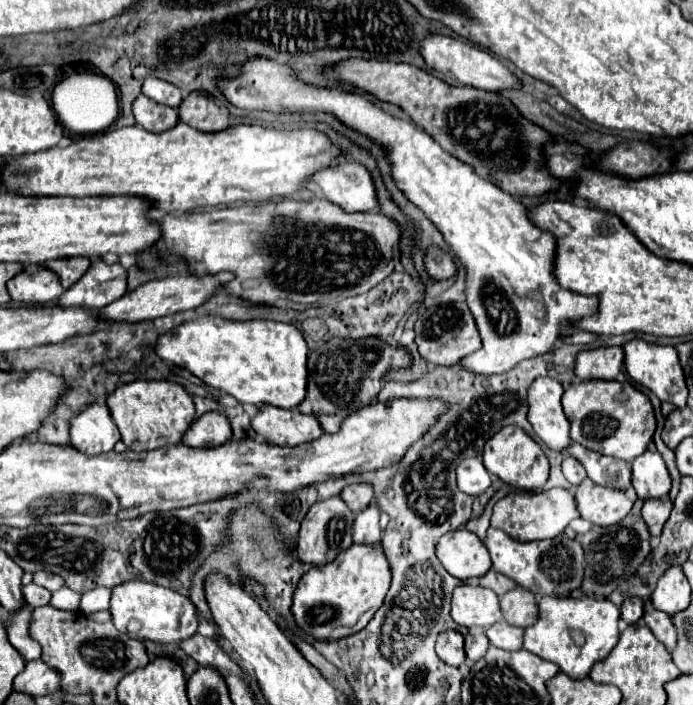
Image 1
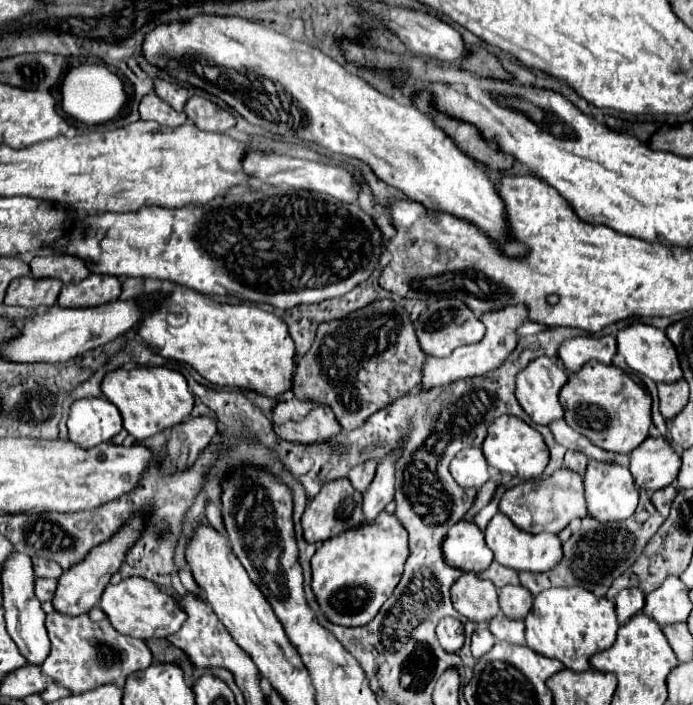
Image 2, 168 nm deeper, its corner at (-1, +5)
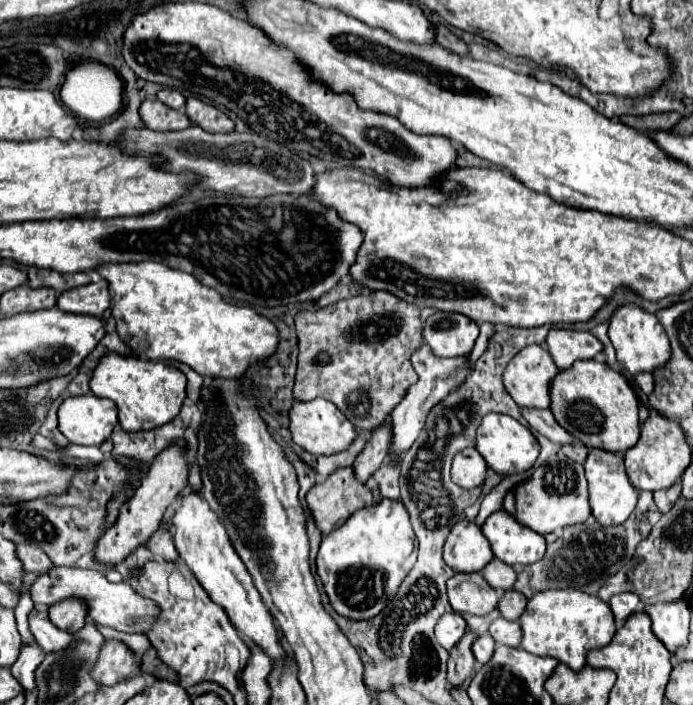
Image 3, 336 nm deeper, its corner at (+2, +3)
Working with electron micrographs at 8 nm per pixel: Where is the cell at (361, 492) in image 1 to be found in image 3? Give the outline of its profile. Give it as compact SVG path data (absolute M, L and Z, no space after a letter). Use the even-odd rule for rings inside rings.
M390 423L376 427L372 439L366 443L362 453L354 461L354 475L360 483L368 483L368 479L380 469L390 449Z

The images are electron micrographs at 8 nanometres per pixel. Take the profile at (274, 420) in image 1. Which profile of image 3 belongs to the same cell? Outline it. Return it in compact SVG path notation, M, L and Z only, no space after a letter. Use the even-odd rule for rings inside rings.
M318 397L314 401L306 401L306 403L294 403L290 409L290 433L292 433L292 441L296 445L300 445L304 451L314 453L314 455L334 455L342 449L346 449L354 437L356 437L356 429L354 425L336 409L334 403Z

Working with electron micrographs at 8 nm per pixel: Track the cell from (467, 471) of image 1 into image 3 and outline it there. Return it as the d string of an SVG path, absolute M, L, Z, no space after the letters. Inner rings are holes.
M474 447L462 449L454 455L452 461L452 481L464 489L480 487L484 483L486 469L486 461Z

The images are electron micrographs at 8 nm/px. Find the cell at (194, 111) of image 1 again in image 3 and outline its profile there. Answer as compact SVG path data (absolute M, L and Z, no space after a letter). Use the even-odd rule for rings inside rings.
M198 99L186 101L186 115L190 117L192 125L202 127L204 131L210 131L210 133L230 133L230 131L234 131L234 123L232 123L232 119L228 119L228 115L224 115L216 107L206 105Z

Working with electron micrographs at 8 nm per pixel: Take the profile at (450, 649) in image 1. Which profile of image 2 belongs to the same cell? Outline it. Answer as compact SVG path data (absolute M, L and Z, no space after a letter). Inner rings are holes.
M443 617L437 625L437 637L441 647L445 647L449 653L457 653L465 641L463 623L455 617Z

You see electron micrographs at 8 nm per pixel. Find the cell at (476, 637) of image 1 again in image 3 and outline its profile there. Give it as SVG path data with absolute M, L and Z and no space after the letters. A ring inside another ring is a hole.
M484 633L484 635L480 635L480 637L474 641L472 651L474 651L474 657L476 657L480 663L486 663L486 661L492 657L494 647L496 647L494 639L492 639L488 633Z

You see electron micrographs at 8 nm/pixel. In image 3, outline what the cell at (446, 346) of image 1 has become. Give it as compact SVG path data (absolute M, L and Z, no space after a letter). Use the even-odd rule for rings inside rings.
M436 311L424 321L422 337L436 357L468 355L478 337L478 325L462 313Z

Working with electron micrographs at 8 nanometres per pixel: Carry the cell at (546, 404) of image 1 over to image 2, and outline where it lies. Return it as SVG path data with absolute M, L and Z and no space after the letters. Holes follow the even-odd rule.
M549 357L533 359L517 373L515 397L523 411L539 425L563 417L559 389L567 383L567 373Z

